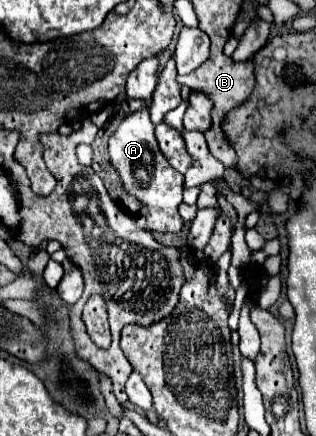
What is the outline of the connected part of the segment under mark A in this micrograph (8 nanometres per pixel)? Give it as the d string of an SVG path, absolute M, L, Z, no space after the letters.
M139 110L139 112L133 112L133 114L125 116L121 126L117 128L117 132L109 138L109 158L111 158L111 164L117 170L119 178L121 178L123 190L129 196L133 196L133 198L137 198L141 202L143 208L141 208L139 214L147 220L147 230L149 232L159 232L159 234L177 234L183 228L183 222L181 222L181 218L177 214L177 206L183 200L183 174L177 172L165 160L165 156L159 152L159 146L157 146L153 130L155 130L155 126L149 120L149 110Z

